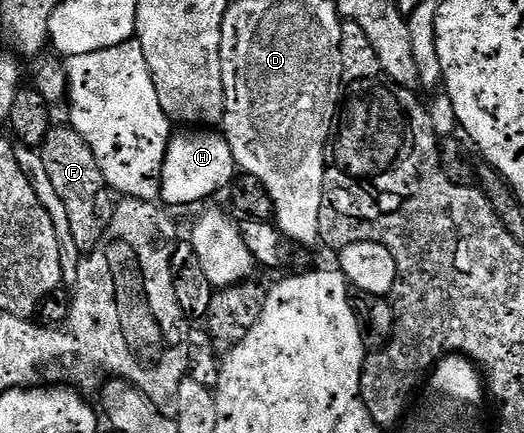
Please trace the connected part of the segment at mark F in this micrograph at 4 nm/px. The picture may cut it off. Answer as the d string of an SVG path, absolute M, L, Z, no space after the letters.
M52 127L39 145L38 152L42 164L50 174L50 184L58 191L58 196L66 206L66 216L70 218L74 243L78 243L81 251L93 249L98 239L102 239L114 208L114 194L108 188L106 179L98 167L98 159L94 159L94 151L90 151L86 139L82 139L76 129Z

